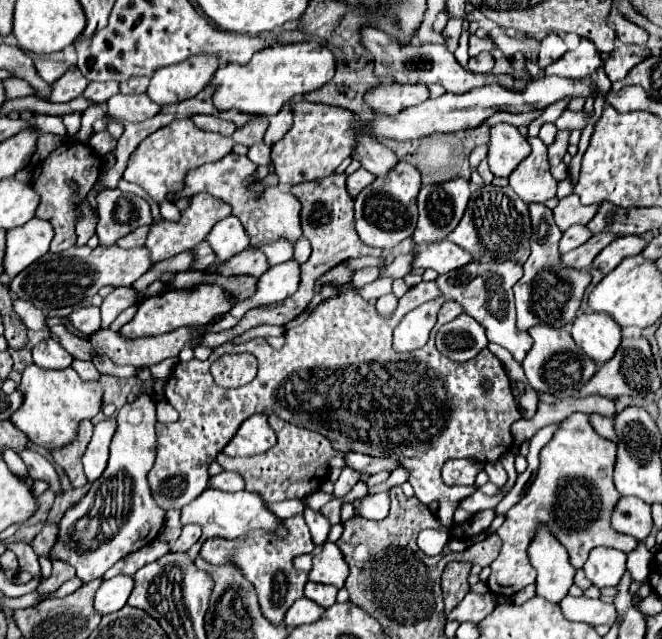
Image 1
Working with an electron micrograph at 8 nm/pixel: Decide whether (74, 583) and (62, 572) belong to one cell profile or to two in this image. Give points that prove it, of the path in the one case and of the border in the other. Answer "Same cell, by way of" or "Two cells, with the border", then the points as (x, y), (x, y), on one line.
Two cells, with the border (47, 597), (48, 593), (54, 592), (67, 580), (76, 577)

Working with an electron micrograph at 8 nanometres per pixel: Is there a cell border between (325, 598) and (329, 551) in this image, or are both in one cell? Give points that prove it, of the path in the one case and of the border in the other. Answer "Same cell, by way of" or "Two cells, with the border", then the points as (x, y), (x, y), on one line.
Two cells, with the border (308, 581), (336, 586), (338, 589)

